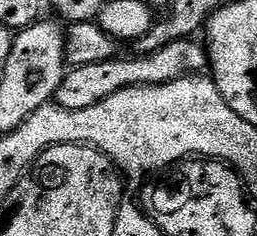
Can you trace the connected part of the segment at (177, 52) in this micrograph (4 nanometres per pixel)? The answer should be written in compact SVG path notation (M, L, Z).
M198 40L174 41L161 51L153 51L150 55L126 55L110 57L105 63L89 63L68 68L61 79L61 87L57 87L53 98L54 104L69 111L85 111L85 107L97 107L109 95L117 95L117 91L125 91L138 85L164 85L188 75L199 75L208 68L209 58L206 48L201 47Z

